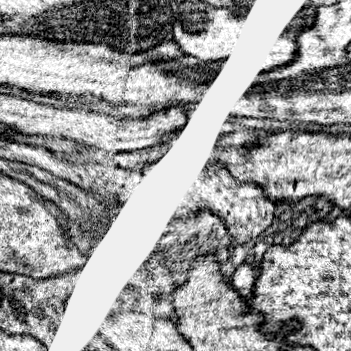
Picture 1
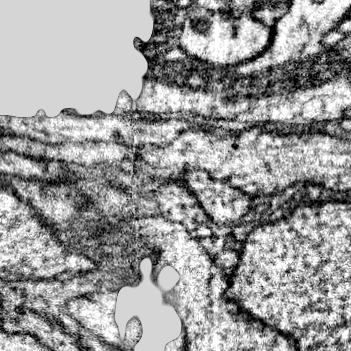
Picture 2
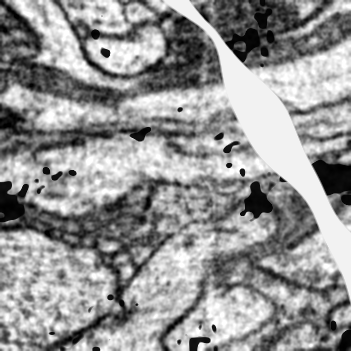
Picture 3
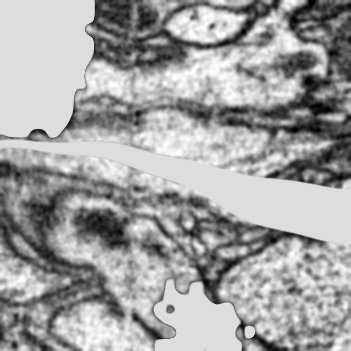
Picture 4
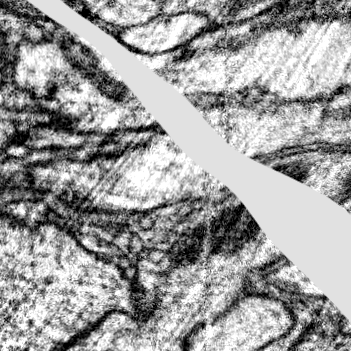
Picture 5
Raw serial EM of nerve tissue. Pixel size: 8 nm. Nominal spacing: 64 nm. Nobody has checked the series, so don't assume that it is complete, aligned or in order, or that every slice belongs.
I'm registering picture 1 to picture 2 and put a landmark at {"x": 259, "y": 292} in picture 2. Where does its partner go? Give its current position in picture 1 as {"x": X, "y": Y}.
{"x": 274, "y": 308}

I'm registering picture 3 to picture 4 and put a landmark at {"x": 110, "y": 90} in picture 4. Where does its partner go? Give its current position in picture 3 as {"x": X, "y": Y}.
{"x": 218, "y": 106}

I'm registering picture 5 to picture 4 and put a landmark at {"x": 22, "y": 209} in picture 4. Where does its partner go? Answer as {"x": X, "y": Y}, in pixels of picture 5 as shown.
{"x": 349, "y": 164}

